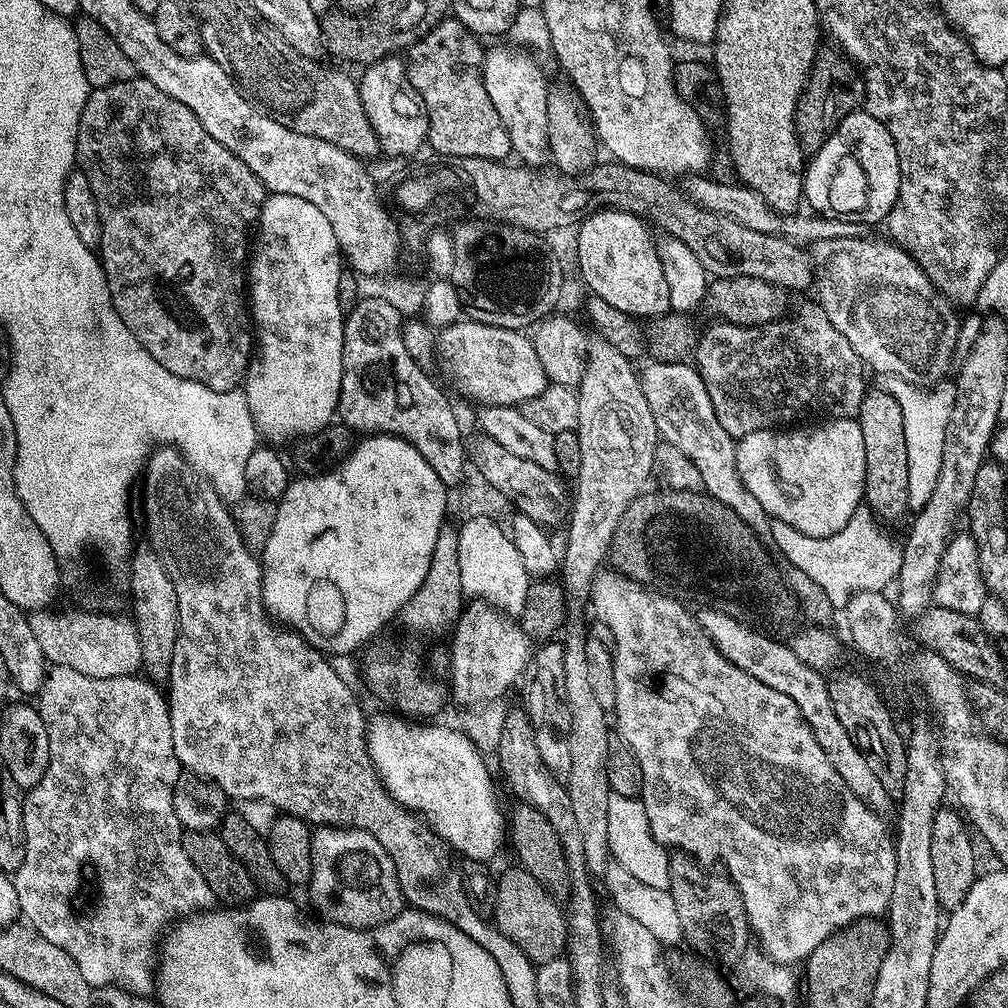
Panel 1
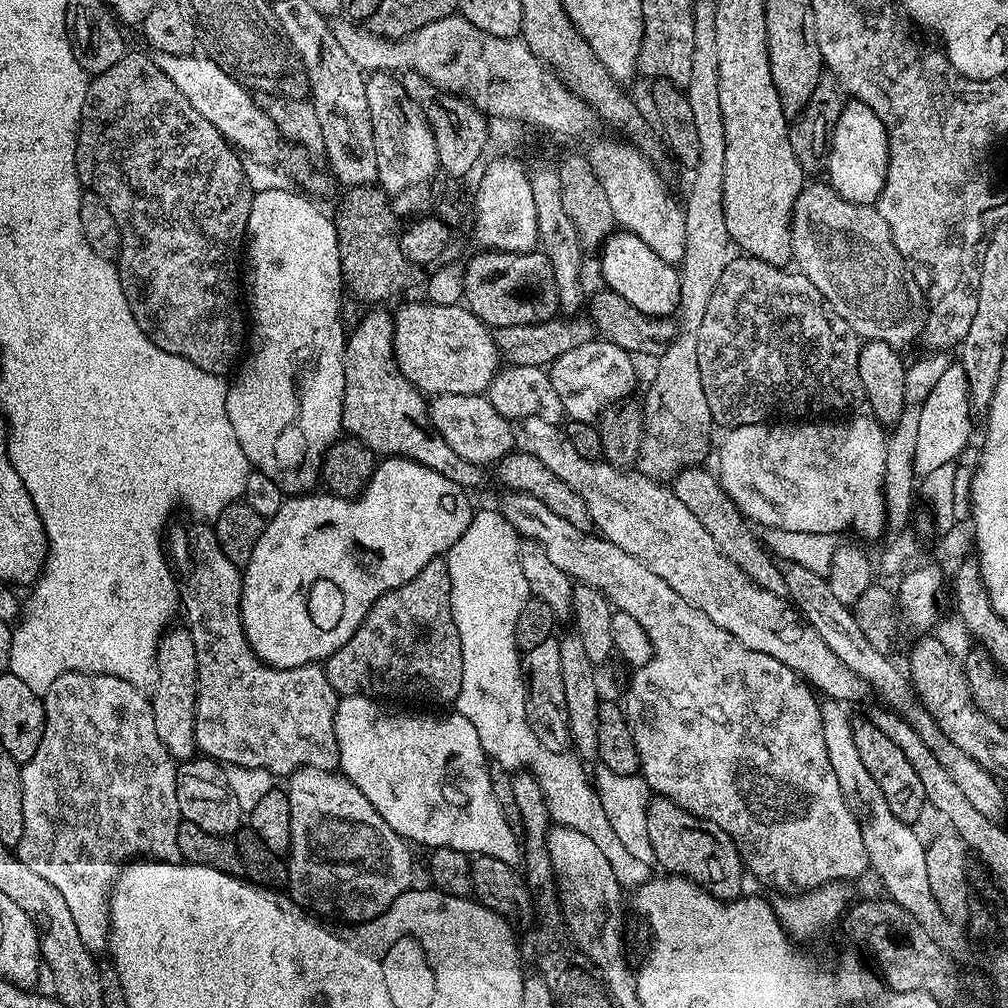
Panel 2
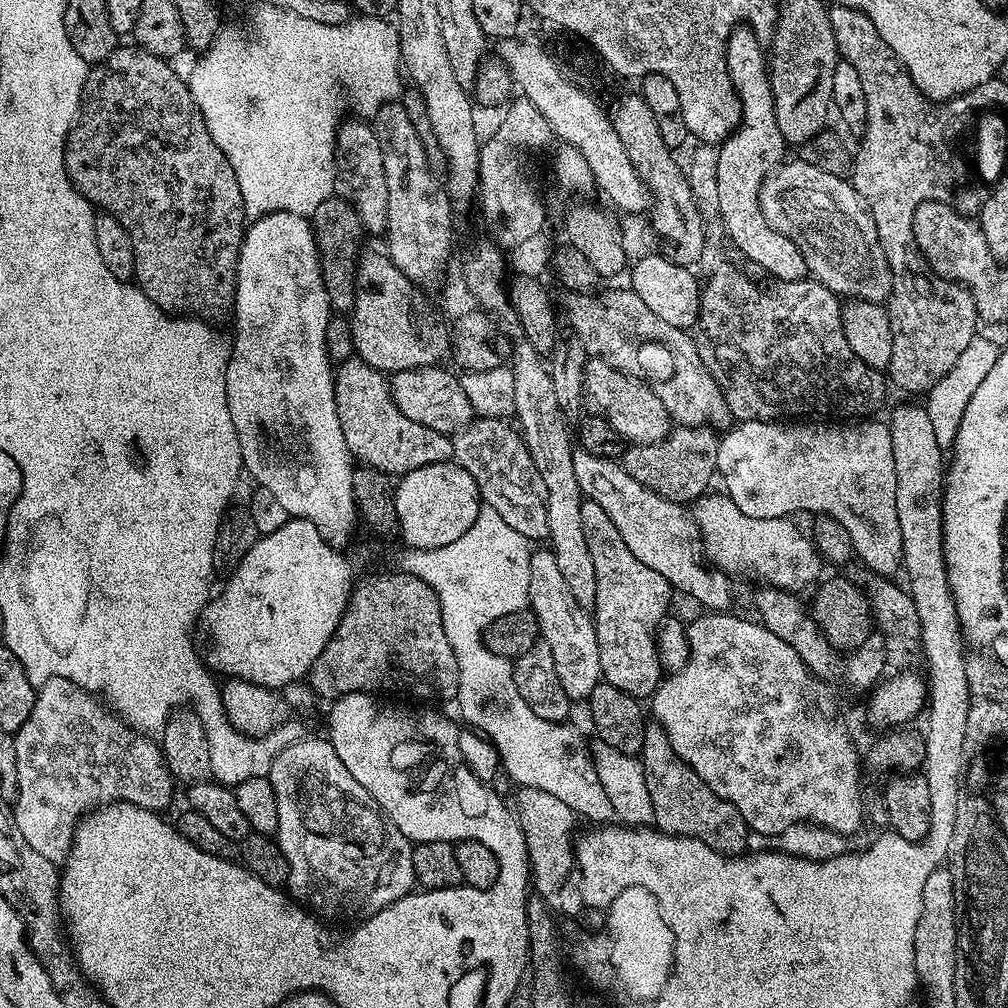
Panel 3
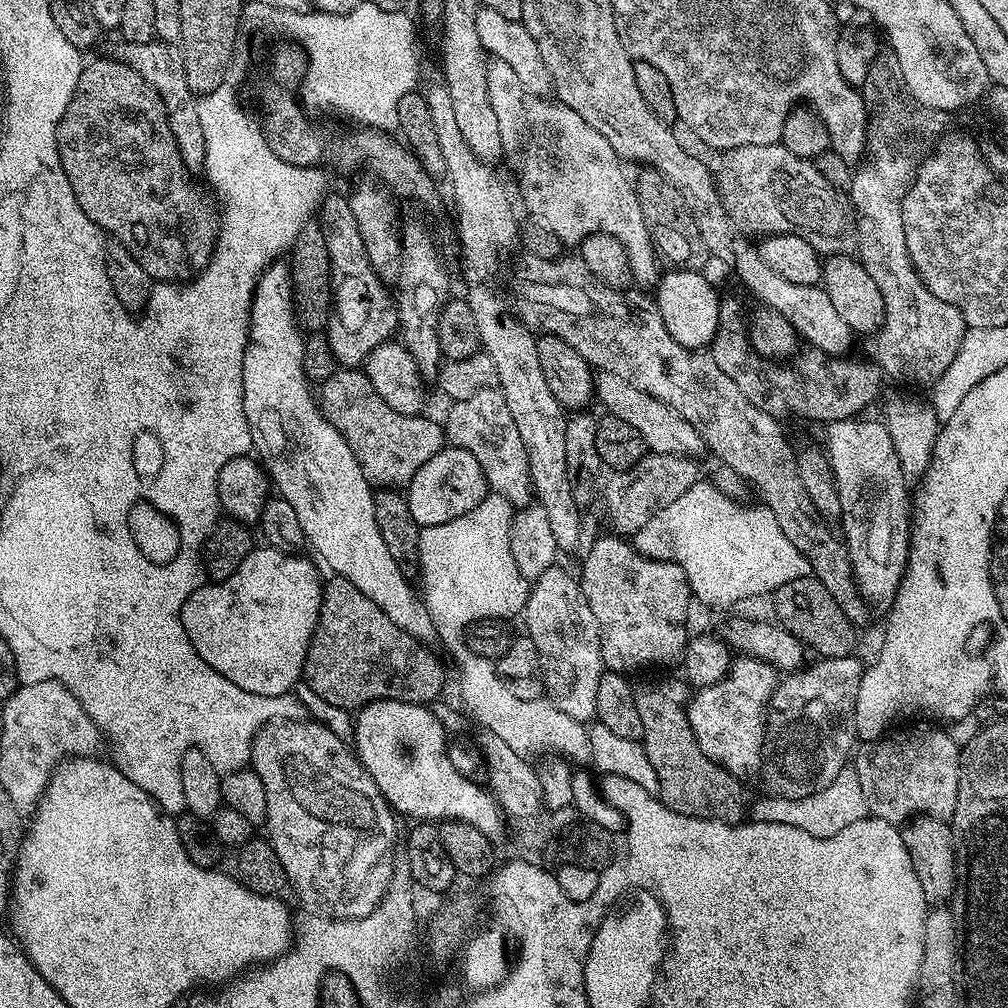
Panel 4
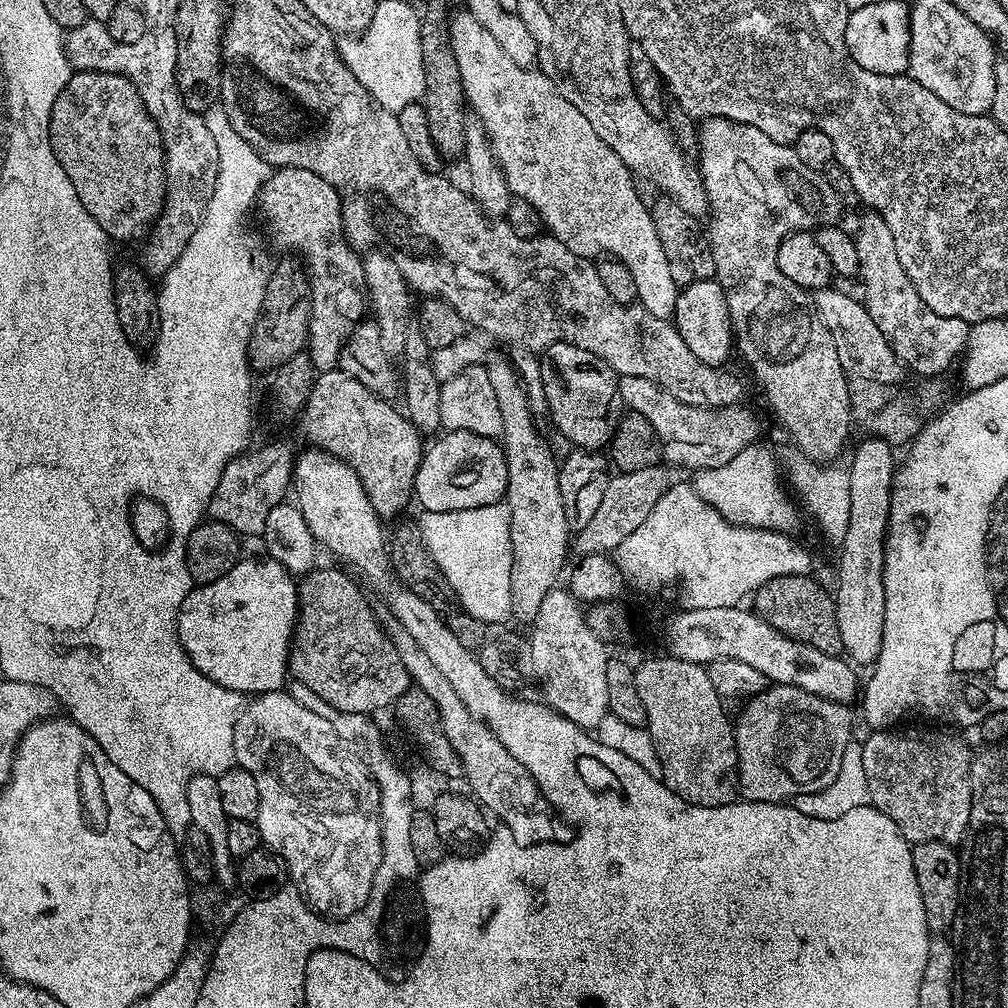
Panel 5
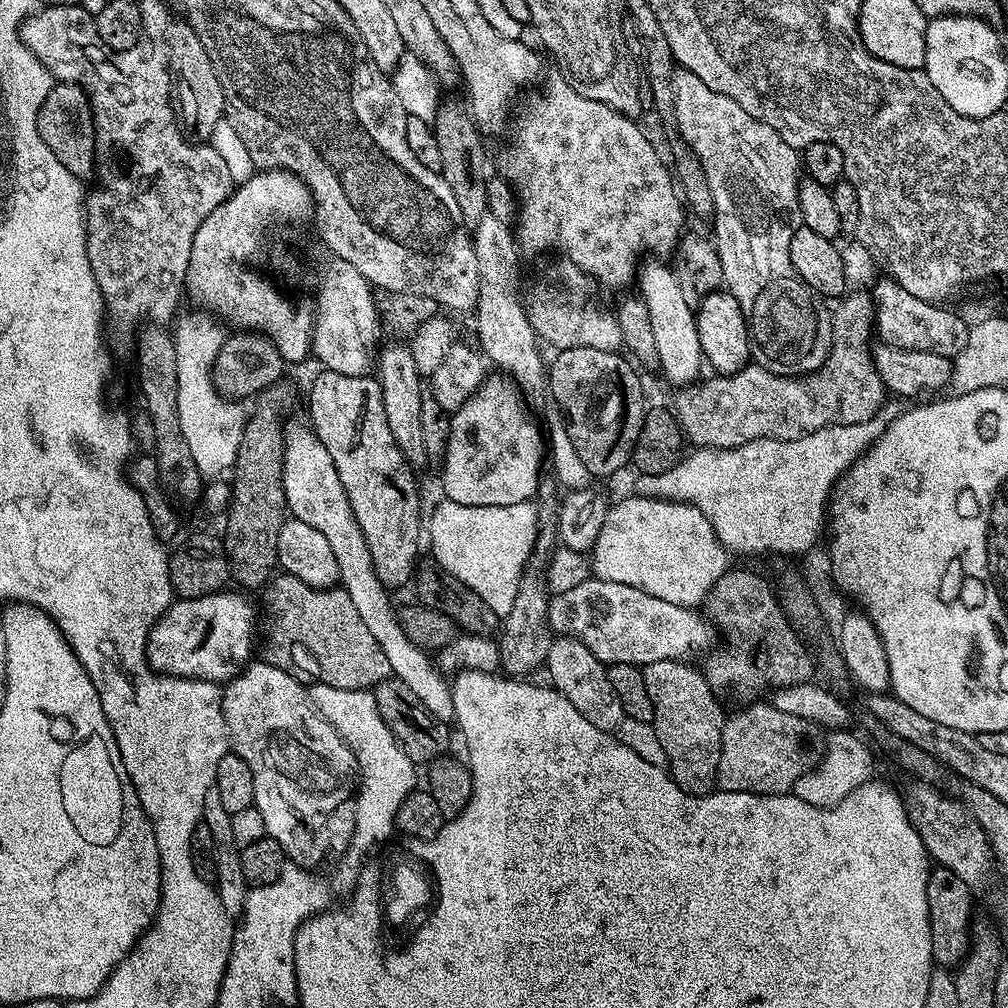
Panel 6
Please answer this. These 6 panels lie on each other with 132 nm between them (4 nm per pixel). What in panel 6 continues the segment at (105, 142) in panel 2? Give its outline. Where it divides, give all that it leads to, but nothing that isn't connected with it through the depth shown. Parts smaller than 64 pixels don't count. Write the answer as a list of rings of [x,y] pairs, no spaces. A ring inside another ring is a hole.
[[[53,83],[50,94],[42,102],[38,110],[38,134],[46,146],[50,146],[50,154],[70,170],[70,174],[81,178],[91,177],[96,170],[96,123],[92,117],[92,101],[87,92],[81,90],[77,84]]]

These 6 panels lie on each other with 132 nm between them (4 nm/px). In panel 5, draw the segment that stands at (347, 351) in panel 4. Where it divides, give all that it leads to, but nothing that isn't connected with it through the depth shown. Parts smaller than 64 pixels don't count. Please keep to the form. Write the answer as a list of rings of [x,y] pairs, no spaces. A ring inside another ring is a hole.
[[[276,168],[258,195],[258,208],[268,219],[268,232],[285,253],[299,254],[312,286],[312,309],[308,327],[308,347],[317,373],[337,371],[342,346],[366,312],[364,261],[361,253],[348,245],[342,222],[340,195],[310,170]]]

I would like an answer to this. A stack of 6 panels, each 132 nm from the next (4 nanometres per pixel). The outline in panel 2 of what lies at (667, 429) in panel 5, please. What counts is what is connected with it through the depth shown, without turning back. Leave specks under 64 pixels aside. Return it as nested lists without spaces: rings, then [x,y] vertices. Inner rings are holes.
[[[593,338],[582,346],[574,346],[574,350],[566,350],[547,369],[558,398],[562,398],[565,417],[591,424],[608,410],[603,408],[626,399],[636,388],[636,364],[632,360],[635,359],[622,346],[614,346],[614,342],[603,338]]]

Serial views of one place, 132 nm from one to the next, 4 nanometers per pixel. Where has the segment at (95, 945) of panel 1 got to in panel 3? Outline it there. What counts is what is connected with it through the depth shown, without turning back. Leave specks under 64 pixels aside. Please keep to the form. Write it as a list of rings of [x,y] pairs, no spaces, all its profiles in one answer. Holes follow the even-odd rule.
[[[55,676],[39,685],[30,718],[14,734],[18,762],[14,819],[22,838],[42,858],[60,862],[72,848],[77,824],[93,806],[123,802],[163,813],[172,800],[174,777],[164,763],[161,745],[152,740],[66,678]]]

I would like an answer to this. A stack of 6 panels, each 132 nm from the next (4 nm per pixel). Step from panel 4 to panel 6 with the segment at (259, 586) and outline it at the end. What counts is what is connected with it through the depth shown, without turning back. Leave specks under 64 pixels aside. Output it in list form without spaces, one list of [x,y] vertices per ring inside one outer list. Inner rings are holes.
[[[221,590],[202,598],[177,599],[173,602],[161,614],[159,622],[148,635],[146,654],[149,666],[163,676],[184,676],[187,680],[217,682],[227,682],[243,672],[254,656],[258,612],[252,609],[243,591],[228,591]]]

